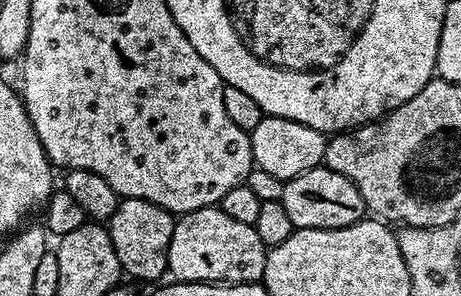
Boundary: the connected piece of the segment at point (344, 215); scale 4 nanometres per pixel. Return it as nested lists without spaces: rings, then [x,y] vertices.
[[[323,166],[306,170],[306,174],[298,174],[298,178],[287,181],[280,203],[284,205],[286,214],[290,214],[293,229],[341,228],[357,224],[366,216],[364,199],[362,194],[358,194],[358,186],[354,186],[350,178]]]

